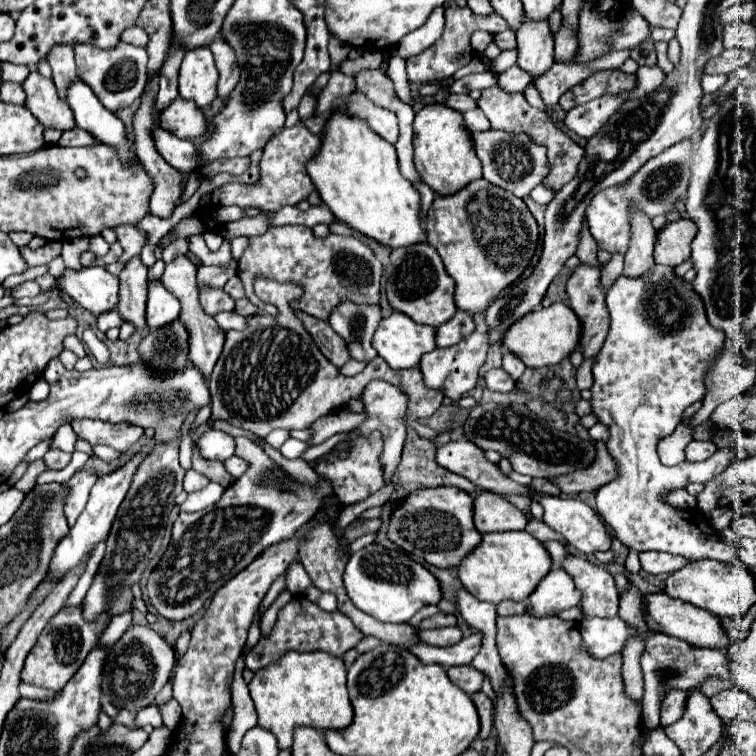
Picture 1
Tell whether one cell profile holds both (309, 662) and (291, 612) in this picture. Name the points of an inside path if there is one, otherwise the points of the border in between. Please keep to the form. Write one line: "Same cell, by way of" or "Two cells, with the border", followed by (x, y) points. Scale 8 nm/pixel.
Two cells, with the border (268, 665), (279, 661), (284, 655), (288, 654), (288, 651), (297, 651), (298, 653), (324, 652), (334, 655), (334, 657), (342, 658)

